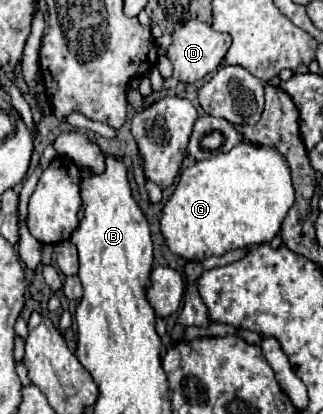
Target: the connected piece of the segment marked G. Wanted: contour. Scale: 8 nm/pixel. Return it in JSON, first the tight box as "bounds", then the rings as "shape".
{"bounds":[162,142,294,260],"shape":[[[242,142],[230,152],[196,162],[180,174],[178,186],[162,212],[162,234],[168,248],[184,260],[206,260],[244,246],[270,242],[294,204],[286,158],[274,148]]]}

